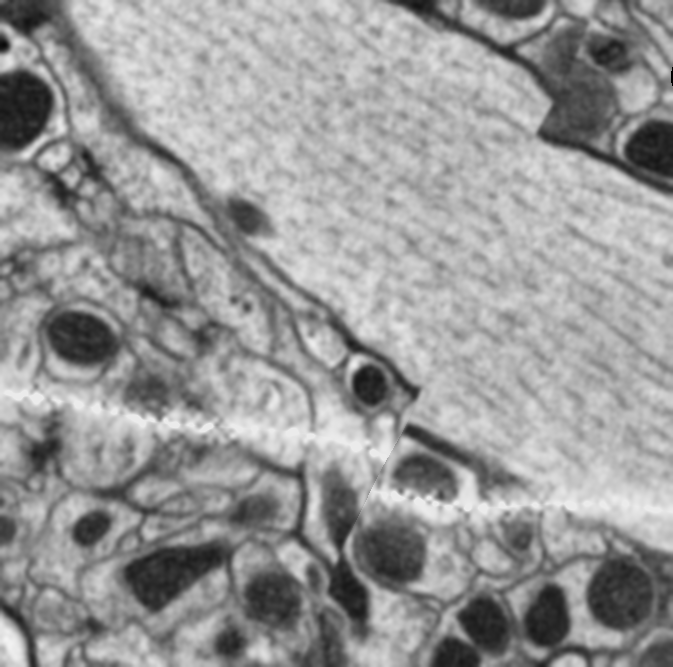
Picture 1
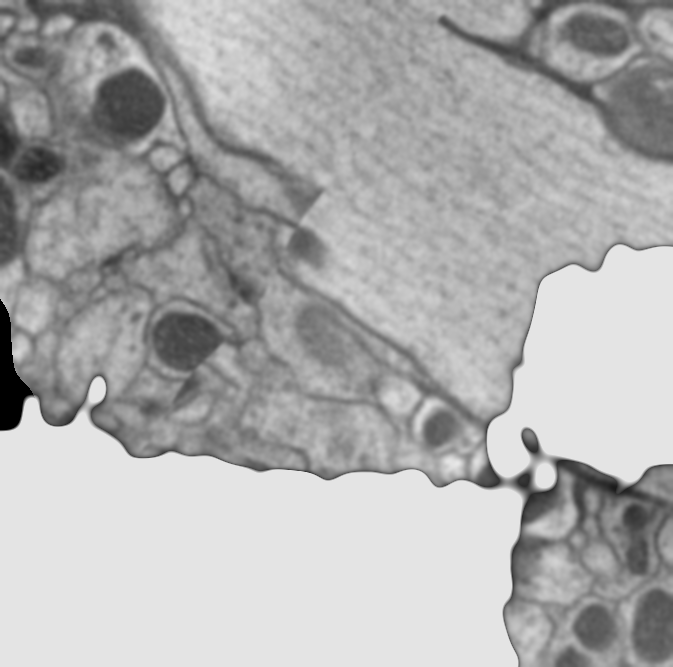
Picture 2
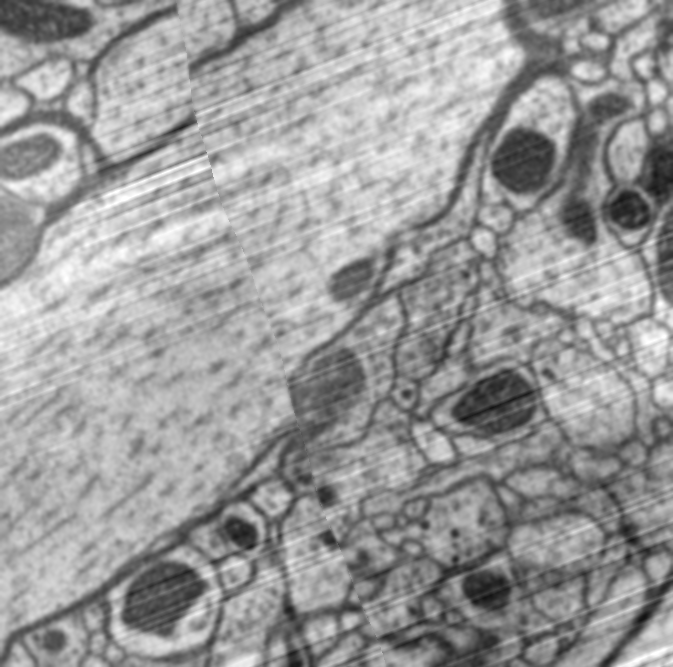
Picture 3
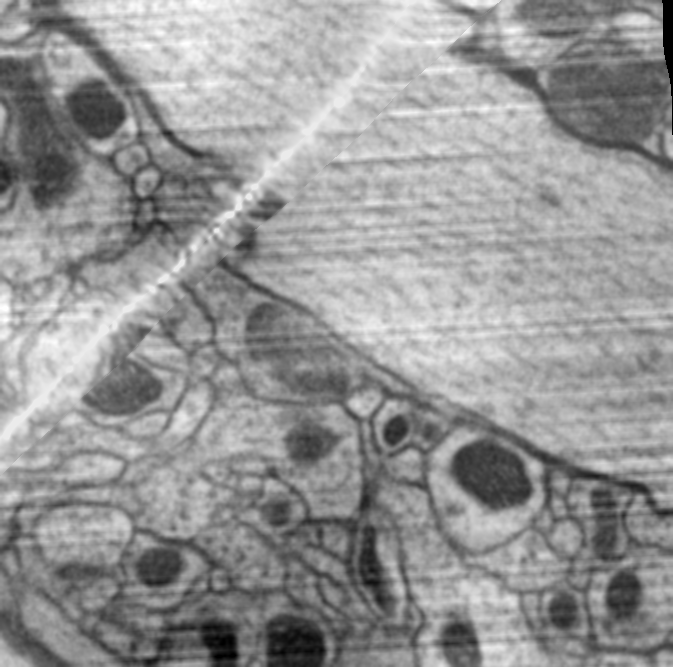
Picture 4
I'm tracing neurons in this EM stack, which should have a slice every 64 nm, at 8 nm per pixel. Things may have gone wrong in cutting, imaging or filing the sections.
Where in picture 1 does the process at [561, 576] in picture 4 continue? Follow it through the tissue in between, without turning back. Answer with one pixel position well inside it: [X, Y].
[405, 557]

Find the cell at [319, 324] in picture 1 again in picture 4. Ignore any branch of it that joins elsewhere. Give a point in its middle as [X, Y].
[363, 403]

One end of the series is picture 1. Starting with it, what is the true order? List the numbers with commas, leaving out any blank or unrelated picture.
1, 2, 3, 4

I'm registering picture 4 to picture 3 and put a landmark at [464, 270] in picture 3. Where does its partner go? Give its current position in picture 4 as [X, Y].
[170, 206]

